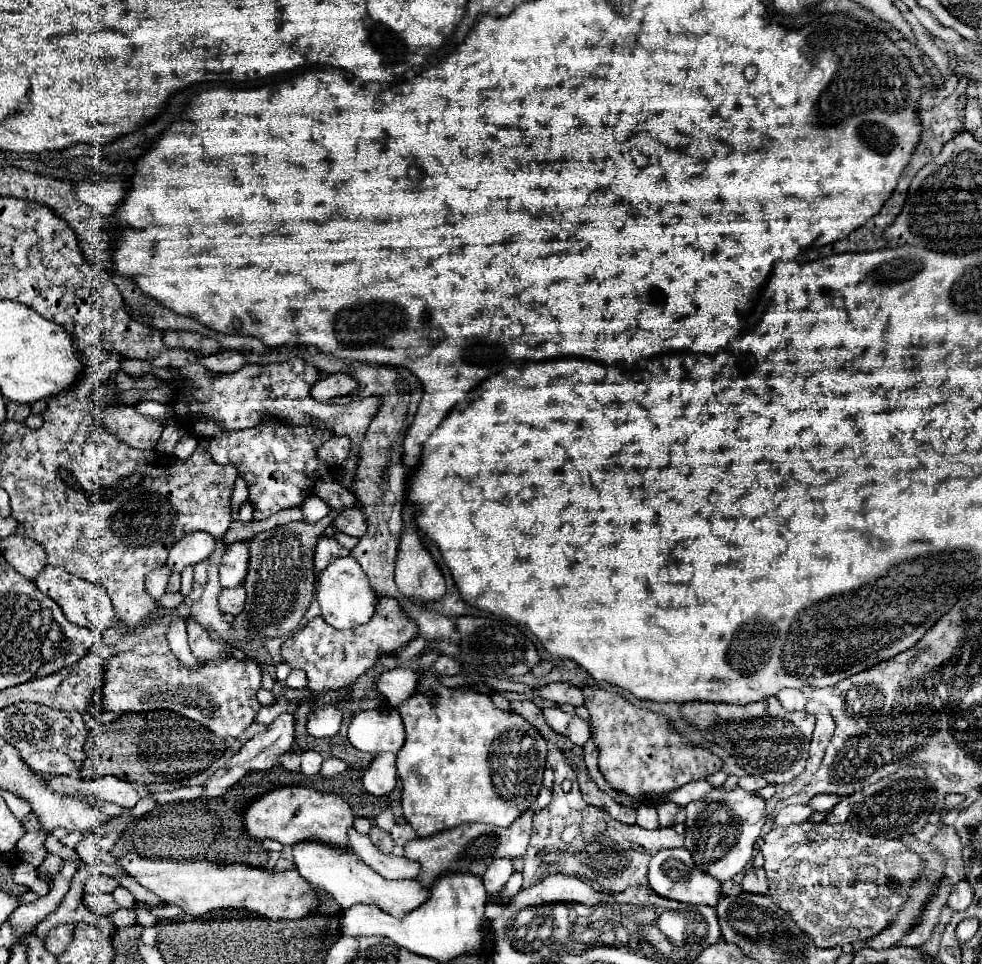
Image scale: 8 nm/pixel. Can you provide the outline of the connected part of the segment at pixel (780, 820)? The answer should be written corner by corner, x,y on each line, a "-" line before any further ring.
789,805
783,807
775,819
773,819
773,827
789,827
793,823
803,823
813,811
807,805

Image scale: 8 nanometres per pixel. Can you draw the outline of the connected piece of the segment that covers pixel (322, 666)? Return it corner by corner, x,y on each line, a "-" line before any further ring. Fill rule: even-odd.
379,597
371,621
355,629
337,631
323,617
311,619
303,629
299,629
283,643
281,659
293,669
303,669
307,673
307,689
315,693
337,691
349,687
357,677
373,667
381,655
391,655
393,651
407,645
415,635
415,623
403,615
397,601
389,597

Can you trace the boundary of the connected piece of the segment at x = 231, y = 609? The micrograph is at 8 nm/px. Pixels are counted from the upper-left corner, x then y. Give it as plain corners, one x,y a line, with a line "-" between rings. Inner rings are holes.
239,585
239,587
233,587
233,589
221,589
219,593
219,609
223,613
231,613
231,615
237,615
245,605
245,589

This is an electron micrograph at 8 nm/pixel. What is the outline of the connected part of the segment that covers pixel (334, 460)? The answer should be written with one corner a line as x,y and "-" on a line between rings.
333,435
329,441
325,441
317,449
317,457
325,465
343,465
343,461
349,455
349,447
351,447
349,437
345,437
345,435

